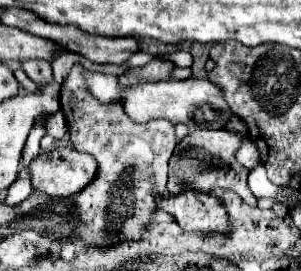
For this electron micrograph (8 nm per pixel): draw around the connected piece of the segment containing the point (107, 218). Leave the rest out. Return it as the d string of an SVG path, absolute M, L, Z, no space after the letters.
M75 63L71 73L67 75L65 83L61 85L61 109L65 113L69 131L71 131L71 141L77 151L89 153L95 157L99 165L97 181L87 185L79 195L75 195L75 213L79 217L79 227L73 231L73 239L79 239L85 245L115 245L125 239L141 239L145 225L149 223L151 213L157 209L157 201L153 195L167 193L167 165L171 159L171 153L177 145L175 137L175 127L171 121L151 121L137 125L133 123L125 109L121 109L121 103L109 103L101 105L89 89L85 89L85 67L81 63Z

